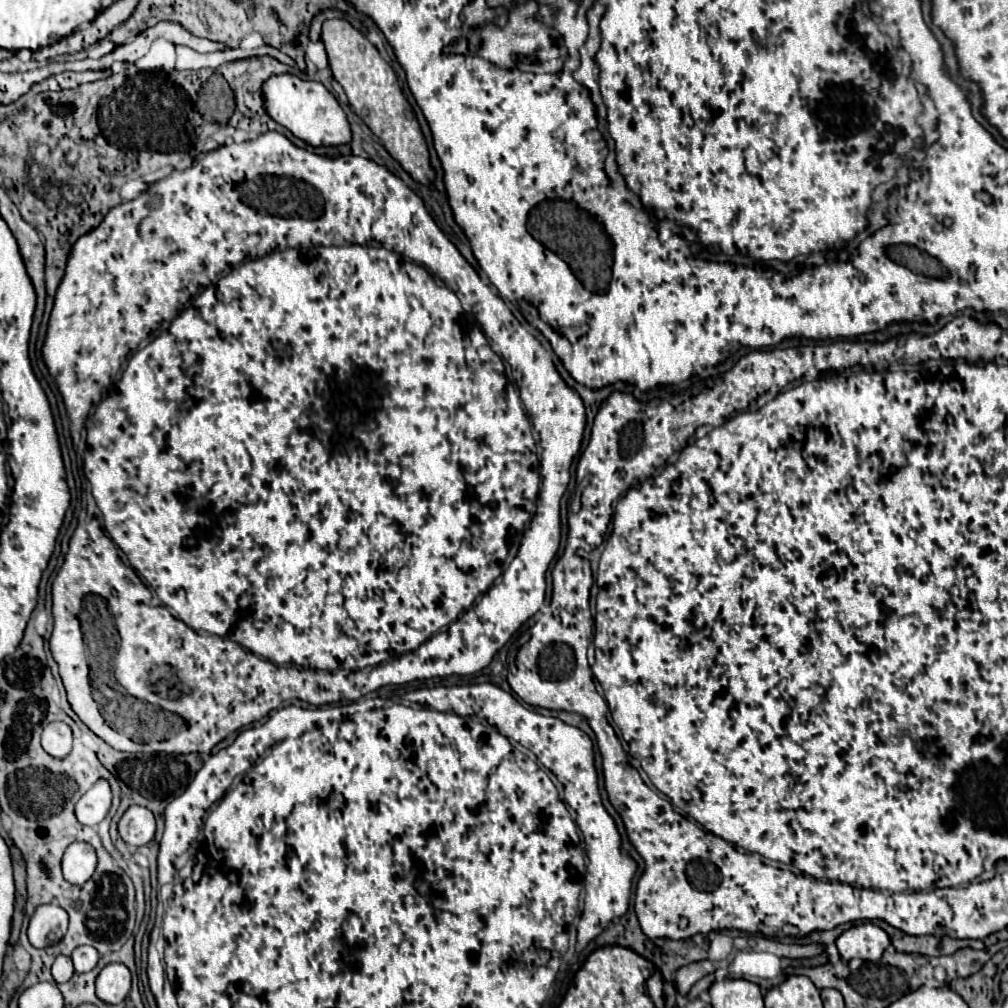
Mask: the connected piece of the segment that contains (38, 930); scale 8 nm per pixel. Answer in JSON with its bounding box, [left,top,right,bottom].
[27,905,67,947]

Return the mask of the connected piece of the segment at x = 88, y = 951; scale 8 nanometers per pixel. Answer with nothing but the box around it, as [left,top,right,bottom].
[71,945,99,973]

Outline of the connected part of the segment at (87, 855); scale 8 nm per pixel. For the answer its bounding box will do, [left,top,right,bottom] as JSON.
[61,843,95,885]

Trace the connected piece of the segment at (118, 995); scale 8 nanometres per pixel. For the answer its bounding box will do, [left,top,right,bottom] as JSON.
[95,963,131,1005]

